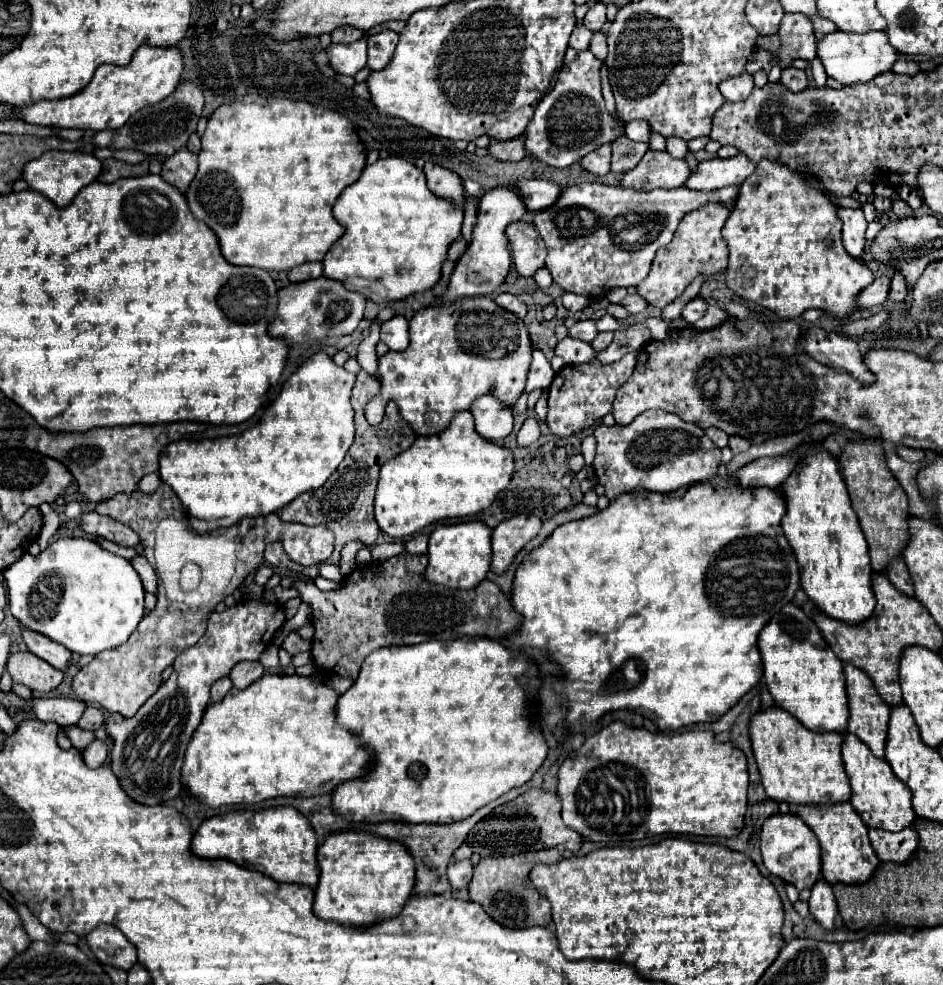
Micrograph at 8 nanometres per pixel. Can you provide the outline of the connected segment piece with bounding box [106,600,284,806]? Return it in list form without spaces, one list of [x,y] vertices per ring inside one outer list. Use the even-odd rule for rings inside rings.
[[[248,600],[244,604],[226,608],[224,612],[212,612],[208,618],[206,636],[200,638],[192,648],[178,654],[170,678],[154,696],[148,698],[138,714],[130,720],[120,714],[112,714],[108,718],[106,732],[112,738],[110,766],[124,792],[134,802],[156,806],[180,794],[184,752],[210,702],[210,686],[228,676],[238,662],[258,660],[282,626],[284,614],[278,604],[266,606],[262,602]]]

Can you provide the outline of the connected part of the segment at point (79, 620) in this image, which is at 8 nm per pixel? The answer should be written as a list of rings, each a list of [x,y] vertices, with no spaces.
[[[60,538],[42,554],[24,554],[12,568],[4,570],[8,584],[8,608],[12,616],[28,630],[40,632],[76,654],[100,654],[124,644],[144,616],[144,586],[134,566],[88,538]]]

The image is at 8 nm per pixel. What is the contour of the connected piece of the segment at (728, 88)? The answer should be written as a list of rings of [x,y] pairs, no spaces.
[[[742,72],[740,76],[734,76],[734,78],[726,78],[720,82],[720,92],[726,100],[744,100],[750,96],[752,88],[754,88],[754,82],[752,82],[752,76],[748,72]]]

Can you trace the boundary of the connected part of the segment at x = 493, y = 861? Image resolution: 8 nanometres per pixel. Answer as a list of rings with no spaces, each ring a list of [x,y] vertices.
[[[538,850],[526,852],[516,856],[490,856],[482,858],[476,868],[474,876],[468,884],[470,900],[480,904],[496,922],[508,928],[530,928],[530,926],[548,926],[550,924],[550,902],[534,888],[528,874],[540,862],[558,862],[562,858],[560,850]]]

